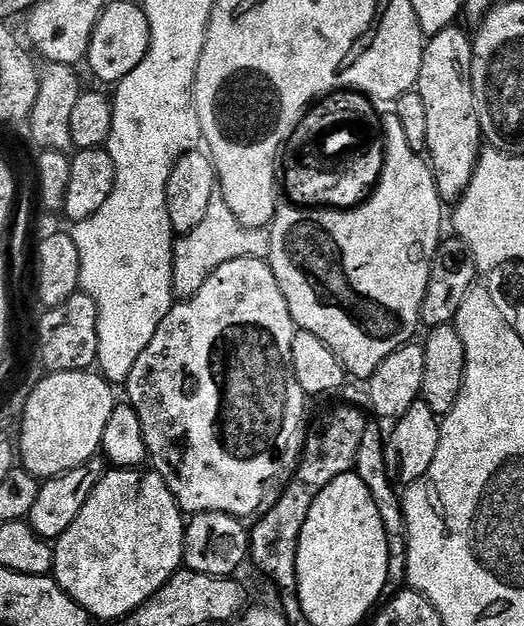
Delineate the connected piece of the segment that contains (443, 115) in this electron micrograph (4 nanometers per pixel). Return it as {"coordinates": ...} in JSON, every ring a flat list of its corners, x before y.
{"coordinates":[[458,26,445,28,439,34,428,37,423,54,423,62,419,66,419,78,415,91,423,98,423,106,427,106,427,163,433,170,433,177,442,201,446,205,456,205,461,195,467,190,471,178,475,174,477,160,483,151,483,132,481,136,481,120,477,117,479,100,473,93,473,56,475,44,463,29]]}

